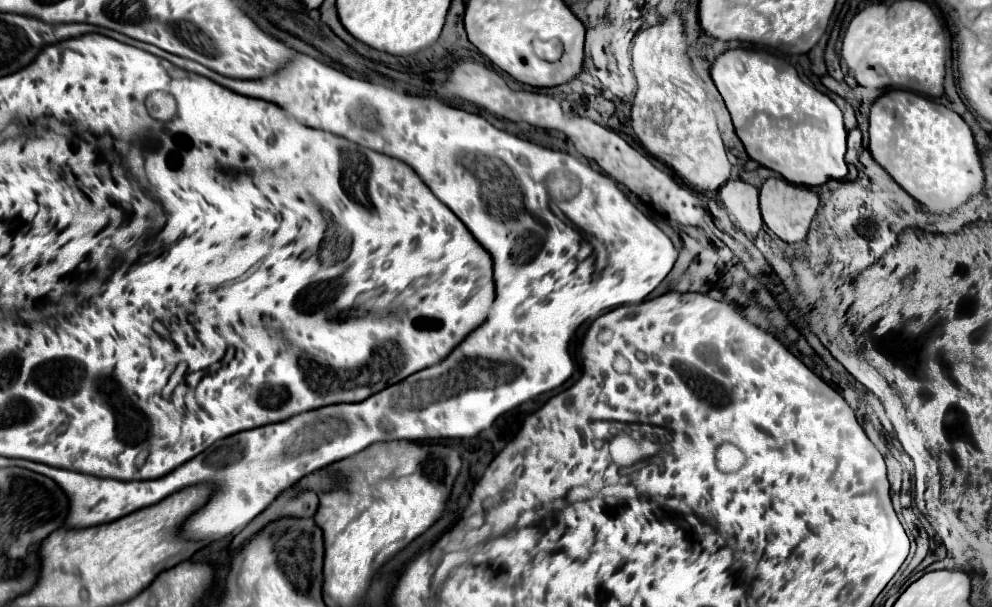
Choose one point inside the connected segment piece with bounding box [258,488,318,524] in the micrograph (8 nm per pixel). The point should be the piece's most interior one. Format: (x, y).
(292, 502)

